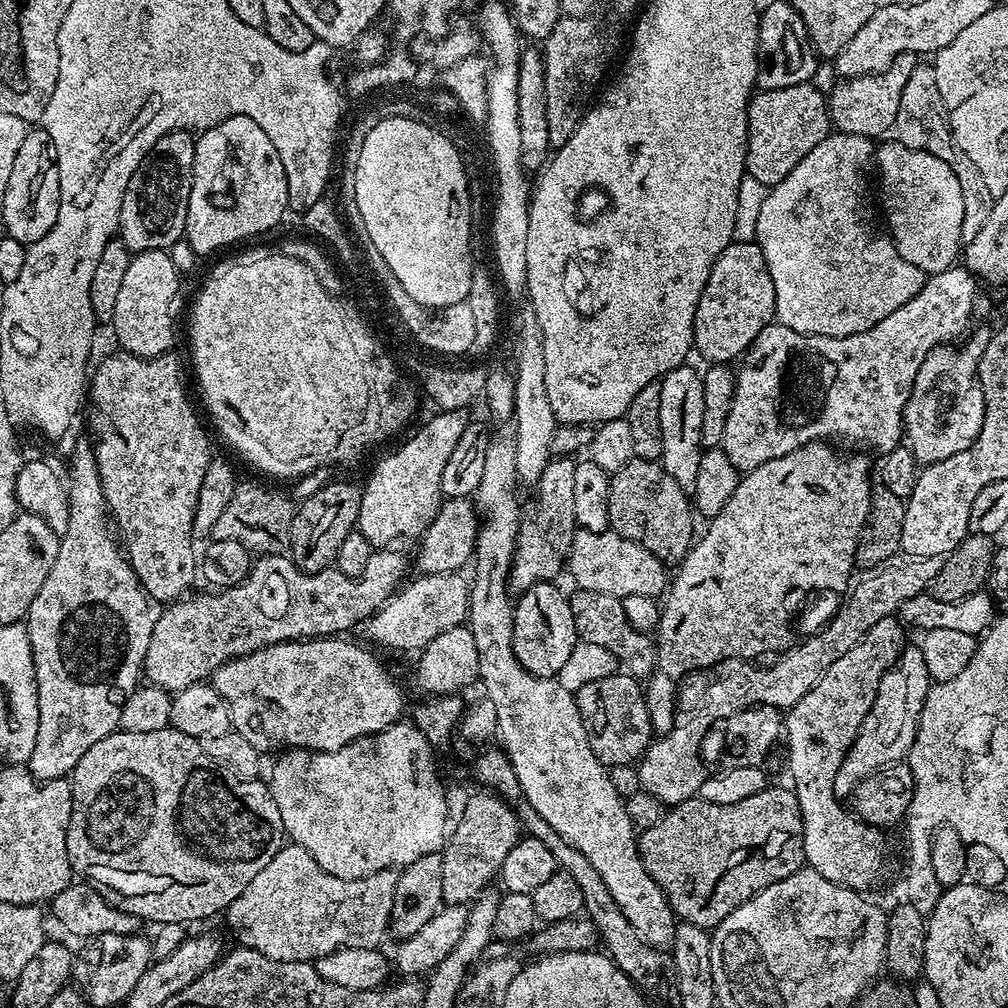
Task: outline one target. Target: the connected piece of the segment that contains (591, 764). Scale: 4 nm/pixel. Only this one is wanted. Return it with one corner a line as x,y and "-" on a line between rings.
493,435
488,441
488,449
486,450
486,466
482,466
482,482
478,486
474,497
475,510
479,516
479,532
476,536
476,547
474,555
474,566
476,564
476,581
473,579
470,584
470,595
468,598
468,618
466,627
474,634
474,642
478,645
478,666
480,667
479,683
484,684
483,695
490,702
494,702
494,714
496,715
496,730
498,740
501,740
502,750
507,754
508,760
512,763
514,774
520,783
520,791
523,799
543,820
554,829
557,834
563,838
570,846
574,846
584,855
586,862
590,862
590,866
594,866
594,870
598,870
598,878
602,878
602,882
606,884
606,890
610,892
610,898
614,898
614,902
618,906
618,910
622,910
622,914
626,916
626,922
630,922
630,926
634,926
634,930
638,930
638,934
643,938
645,944
653,944
655,948
664,948
671,945
678,917
672,911
668,904
666,894
658,886
658,882
654,882
654,878
650,878
650,874
646,870
646,866
640,857
638,847
638,832
632,826
632,819
629,818
627,810
624,808
624,800
618,794
618,790
612,785
612,777
609,769
594,754
594,750
590,750
590,742
586,738
586,730
584,723
580,717
580,711
576,705
576,698
573,693
568,692
560,685
559,679
549,678
546,676
535,676
530,674
522,666
522,662
518,662
518,658
514,654
514,600
508,597
510,593
510,573
512,570
512,555
516,553
516,536
520,533
520,522
522,519
522,511
520,512
520,504
516,501
516,484
518,485
518,477
516,474
516,442
511,435
496,436

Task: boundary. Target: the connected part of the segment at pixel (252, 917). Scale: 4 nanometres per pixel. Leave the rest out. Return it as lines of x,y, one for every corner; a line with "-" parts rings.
288,842
278,850
278,854
274,854
270,866
264,867
250,881
250,886
246,886
246,890
230,902
226,917
236,935
237,945
253,948
258,950
258,954
266,954
266,958
282,962
315,962
322,956
332,955
339,948
376,948
379,940
389,935
396,878
397,873
389,870
361,880
343,880
334,874
326,874
308,851

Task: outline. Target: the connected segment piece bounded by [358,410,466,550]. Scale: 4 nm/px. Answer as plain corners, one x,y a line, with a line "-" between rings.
459,411
435,413
397,452
384,456
376,464
376,469
362,484
362,506
358,530
372,544
373,549
384,550
395,542
399,536
420,538
434,522
438,514
442,497
440,483
442,470
462,438
465,417

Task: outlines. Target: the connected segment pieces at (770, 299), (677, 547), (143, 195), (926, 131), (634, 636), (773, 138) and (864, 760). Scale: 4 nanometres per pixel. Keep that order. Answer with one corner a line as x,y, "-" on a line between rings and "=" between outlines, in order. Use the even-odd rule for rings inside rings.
755,242
730,243
712,263
710,278
706,278
702,298
698,298
698,310
694,310
692,343
695,351
700,351
701,358
708,360
704,362
709,365
739,361
761,330
773,323
775,315
774,282
766,258
762,258
762,250
=
632,459
630,462
626,462
626,466
622,466
622,470
611,473
608,485
610,486
610,498
608,499
608,527
613,532
617,532
622,538
627,540
633,540
638,542
646,550
650,550
654,553
658,559
664,561
665,565
676,566
683,561
684,557
688,555
688,549
692,547
694,543
694,532
692,536
692,516
694,517
694,508
690,503
690,496
685,489
678,486
678,482
674,482
674,478
670,478
670,474
666,474
664,465
655,460
638,460
=
191,131
171,132
154,142
152,149
142,158
138,170
134,170
122,198
118,229
118,238
129,252
170,250
174,242
185,239
195,149
196,136
=
917,63
915,69
908,78
906,86
902,86
902,94
898,102
898,114
894,125
894,136
899,143
922,150
926,154
934,154
934,158
942,158
950,170
954,170
954,178
958,178
958,186
962,188
962,230
961,241
967,242
982,230
982,222
986,222
986,214
990,214
993,197
990,190
986,190
986,182
982,182
982,174
974,170
974,162
966,158
957,148
955,140
952,139
952,129
948,127
948,113
942,102
942,96
938,94
935,67
=
582,588
573,593
568,596
568,605
574,614
577,637
586,642
594,642
594,646
606,646
606,650
614,654
617,665
627,675
637,678
651,676
656,670
656,641
649,633
647,636
632,625
624,609
625,601
619,596
598,594
598,590
=
815,83
786,86
786,90
757,91
748,102
748,144
745,146
744,167
747,175
758,178
758,182
766,185
777,184
822,142
822,138
829,135
830,117
828,115
828,101
825,93
815,88
=
918,646
905,647
896,659
896,663
888,669
876,691
876,703
869,710
867,718
862,722
860,733
848,755
844,757
842,766
836,775
834,790
837,796
844,798
852,791
853,782
869,772
887,765
896,752
896,740
911,741
918,730
918,718
922,714
922,706
926,702
926,694
930,687
930,677
926,670
926,662
922,658
922,650

